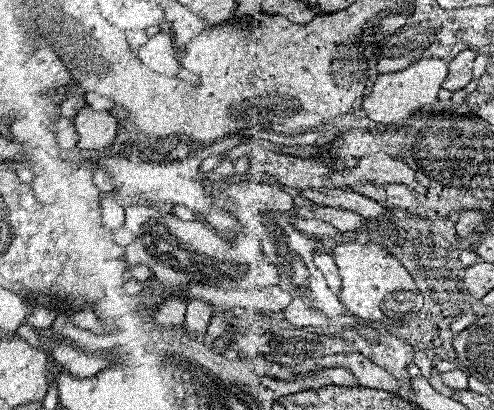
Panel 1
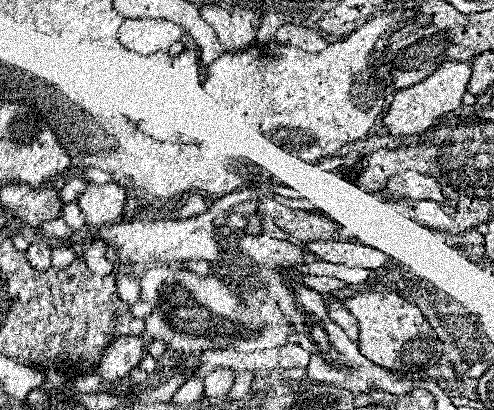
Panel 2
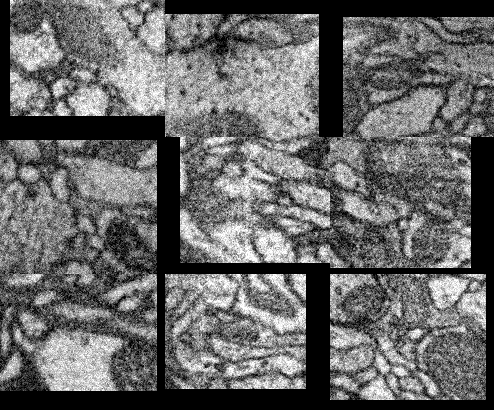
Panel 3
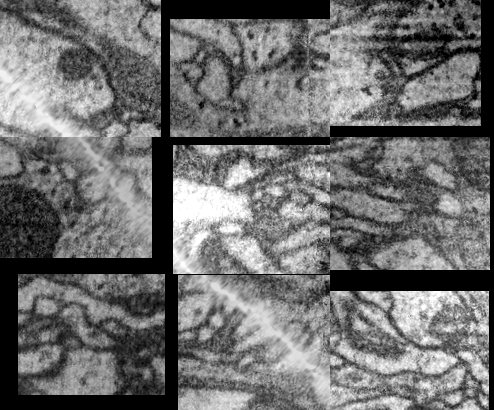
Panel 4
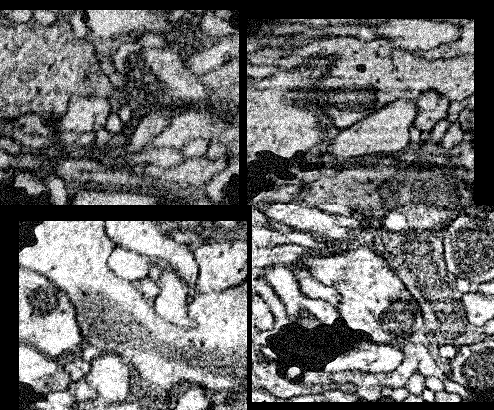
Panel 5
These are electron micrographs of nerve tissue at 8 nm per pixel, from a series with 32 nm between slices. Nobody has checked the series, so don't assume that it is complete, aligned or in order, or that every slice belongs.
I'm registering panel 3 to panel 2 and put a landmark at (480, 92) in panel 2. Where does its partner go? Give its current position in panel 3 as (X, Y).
(451, 120)

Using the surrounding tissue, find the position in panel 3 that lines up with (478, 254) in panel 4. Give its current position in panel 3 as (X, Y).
(379, 259)

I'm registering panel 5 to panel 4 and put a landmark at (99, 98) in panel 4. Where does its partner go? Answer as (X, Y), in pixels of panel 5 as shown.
(65, 335)

